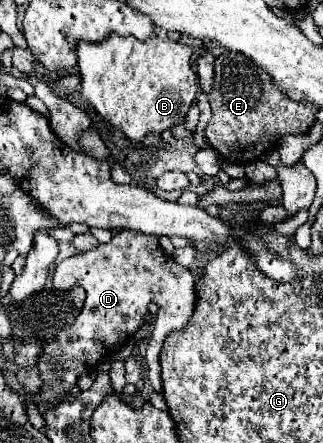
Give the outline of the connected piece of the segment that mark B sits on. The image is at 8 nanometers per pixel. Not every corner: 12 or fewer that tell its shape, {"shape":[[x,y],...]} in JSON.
{"shape":[[78,43],[80,99],[126,139],[184,123],[192,49]]}

